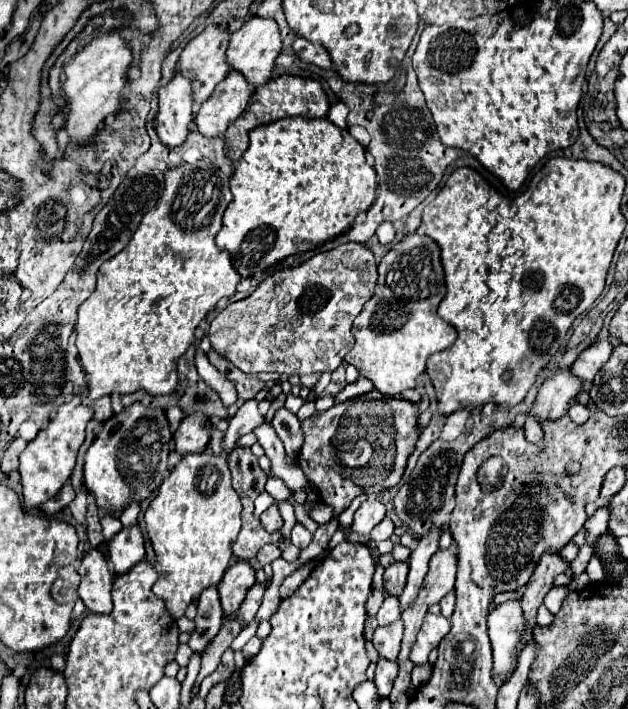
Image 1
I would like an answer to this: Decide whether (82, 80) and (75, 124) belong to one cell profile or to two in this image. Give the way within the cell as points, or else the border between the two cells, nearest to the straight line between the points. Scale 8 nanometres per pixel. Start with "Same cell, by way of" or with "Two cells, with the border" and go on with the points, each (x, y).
Same cell, by way of (75, 94)

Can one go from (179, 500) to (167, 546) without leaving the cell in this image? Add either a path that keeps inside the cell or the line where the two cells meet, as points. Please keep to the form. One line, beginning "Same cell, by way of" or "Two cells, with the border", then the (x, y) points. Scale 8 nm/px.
Same cell, by way of (168, 518), (171, 543)

